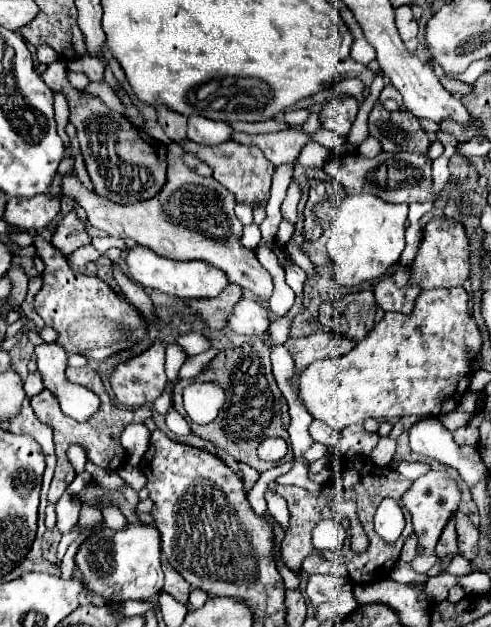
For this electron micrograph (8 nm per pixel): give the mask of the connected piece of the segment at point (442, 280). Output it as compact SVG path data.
M445 218L431 220L423 228L423 242L411 266L411 280L415 280L415 284L419 284L419 288L423 290L431 290L463 286L467 278L469 278L469 248L463 226L459 222L451 222Z

